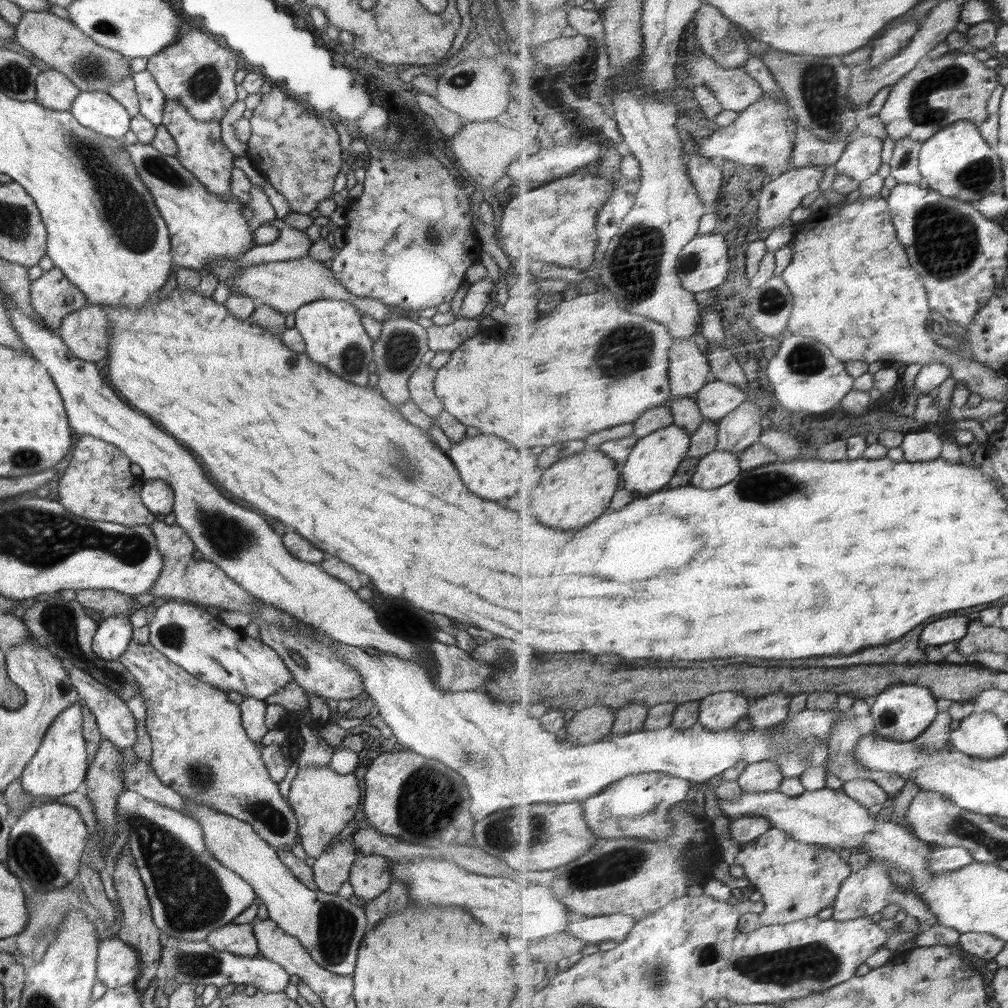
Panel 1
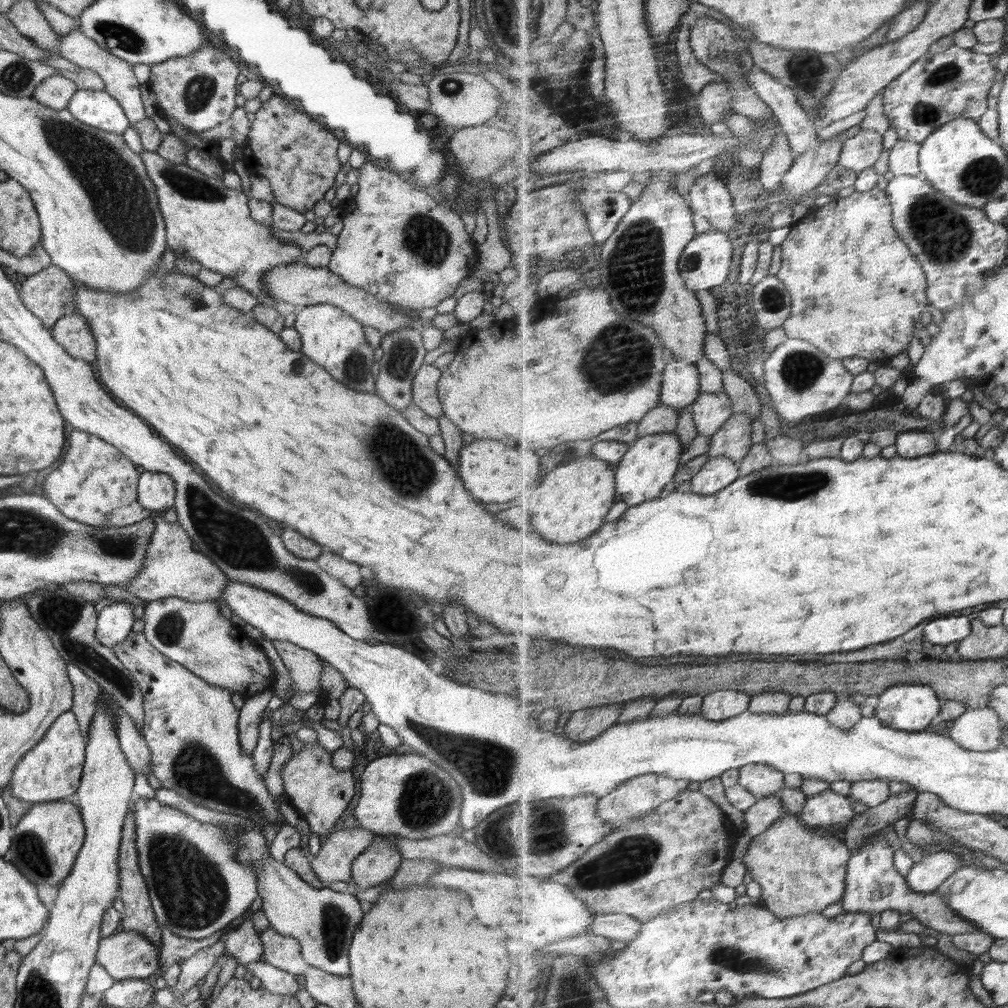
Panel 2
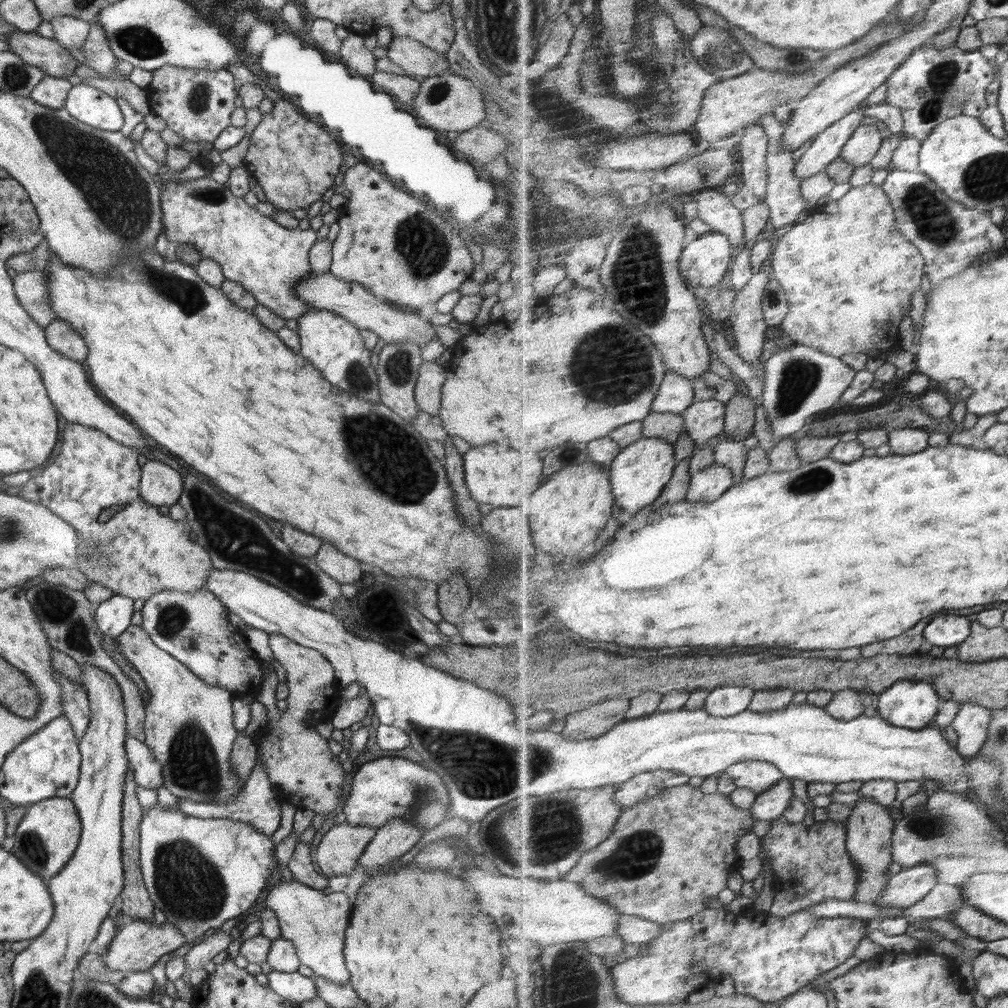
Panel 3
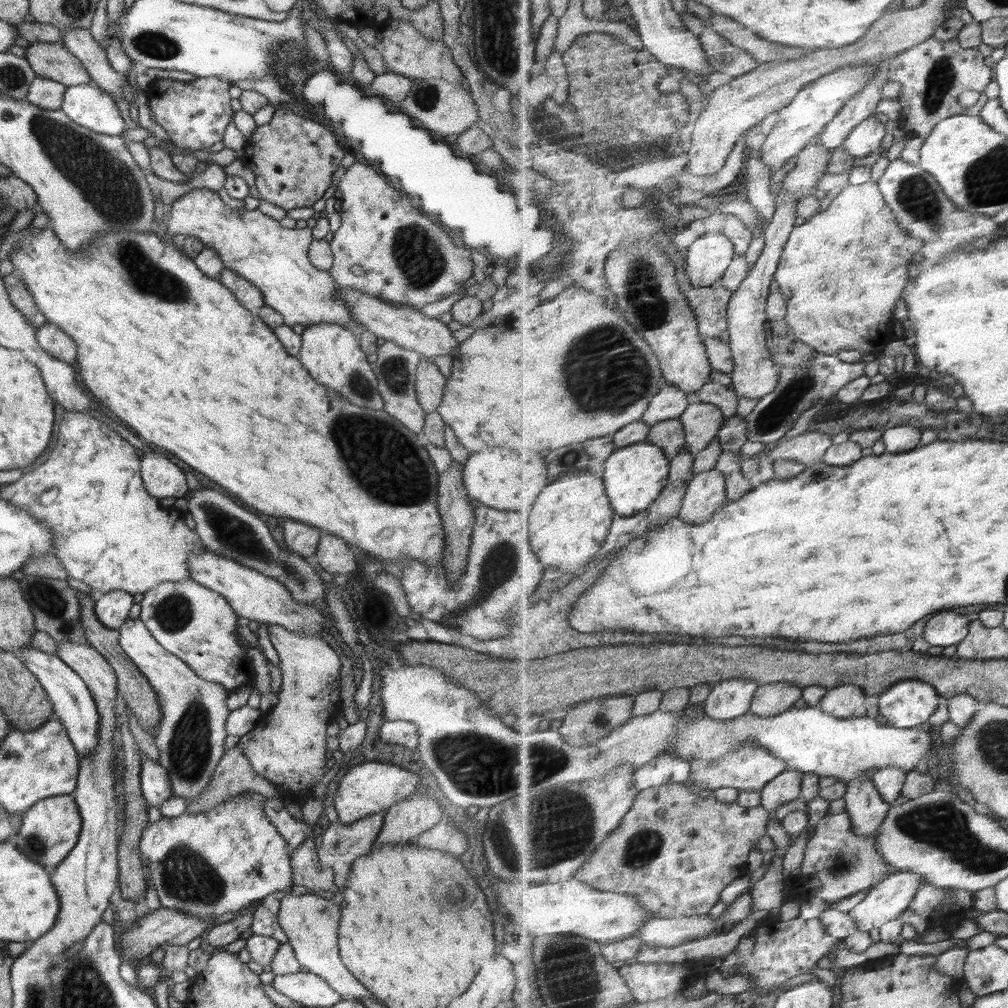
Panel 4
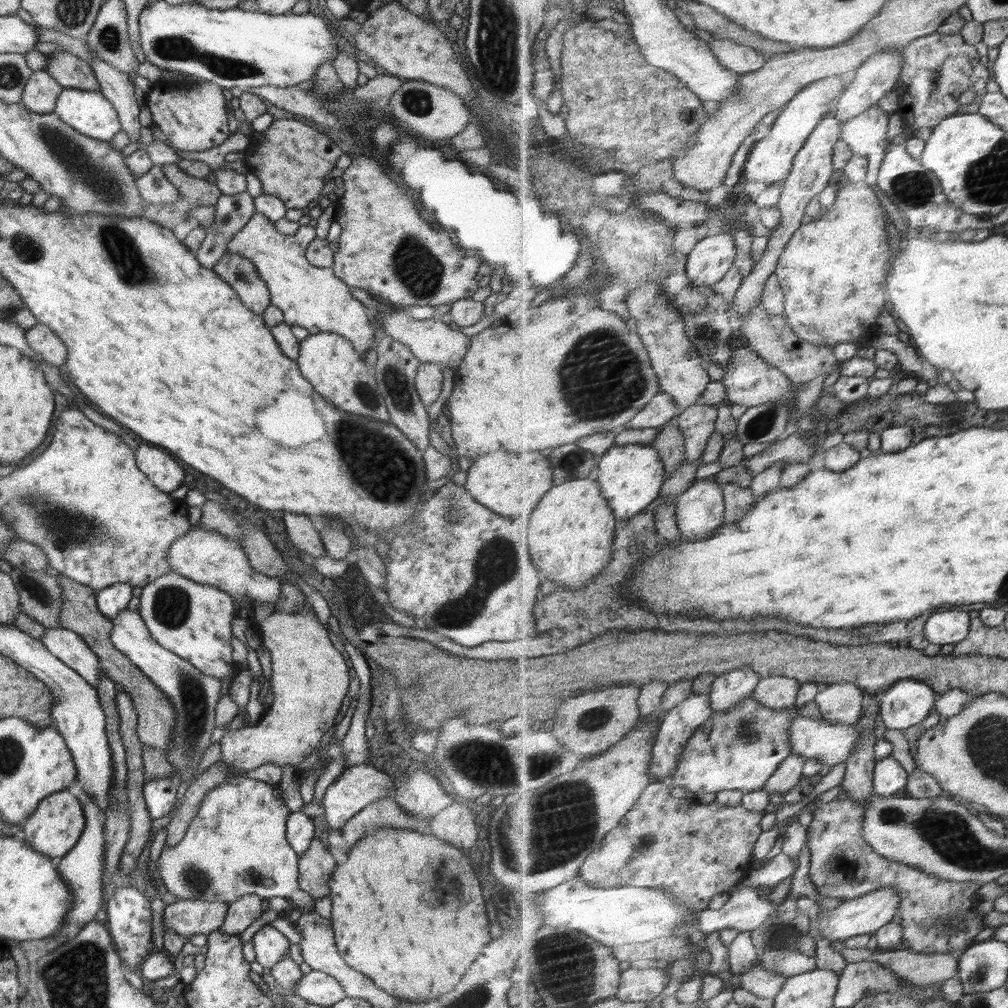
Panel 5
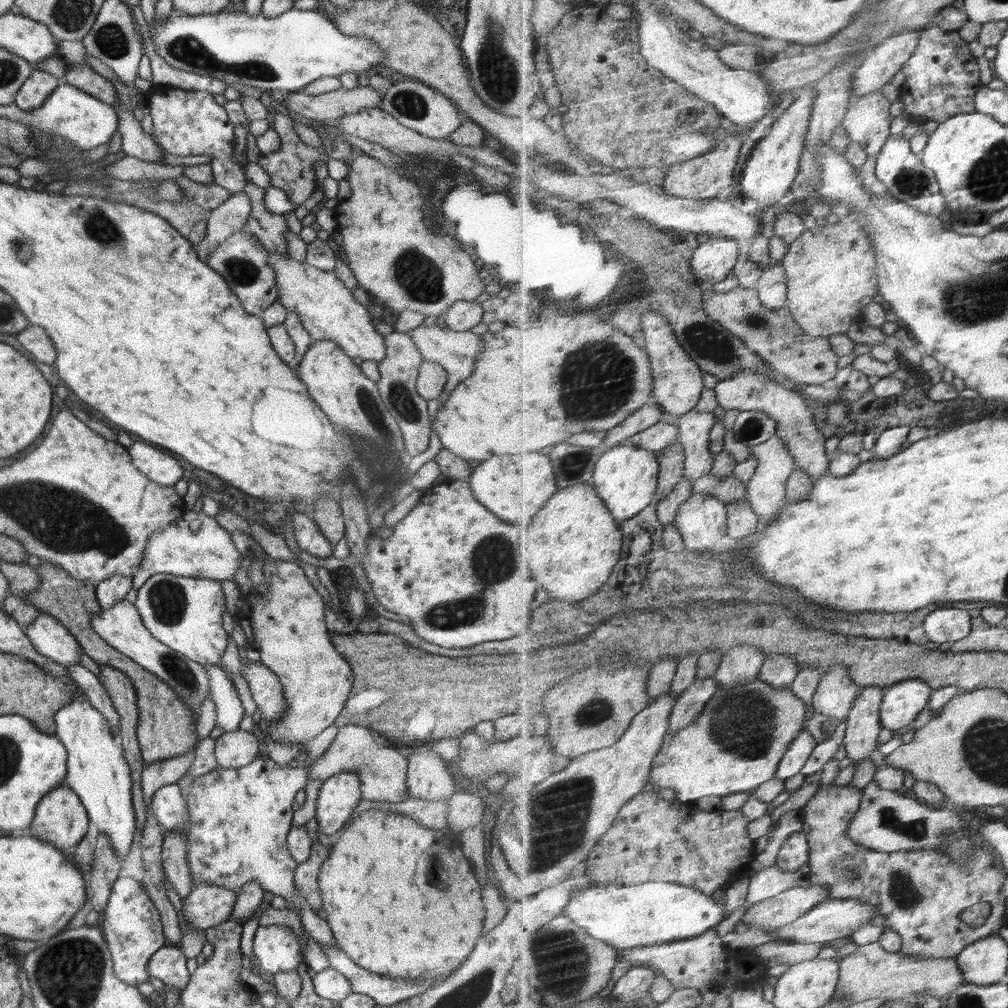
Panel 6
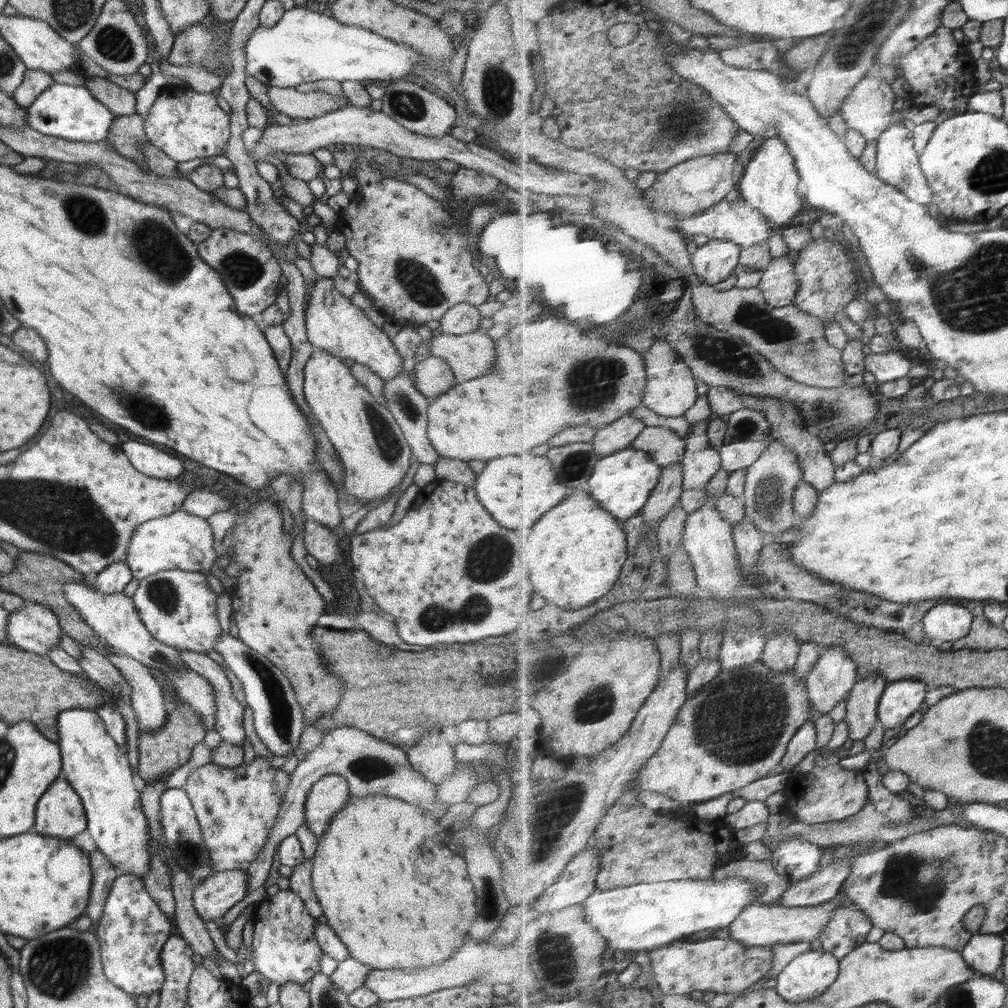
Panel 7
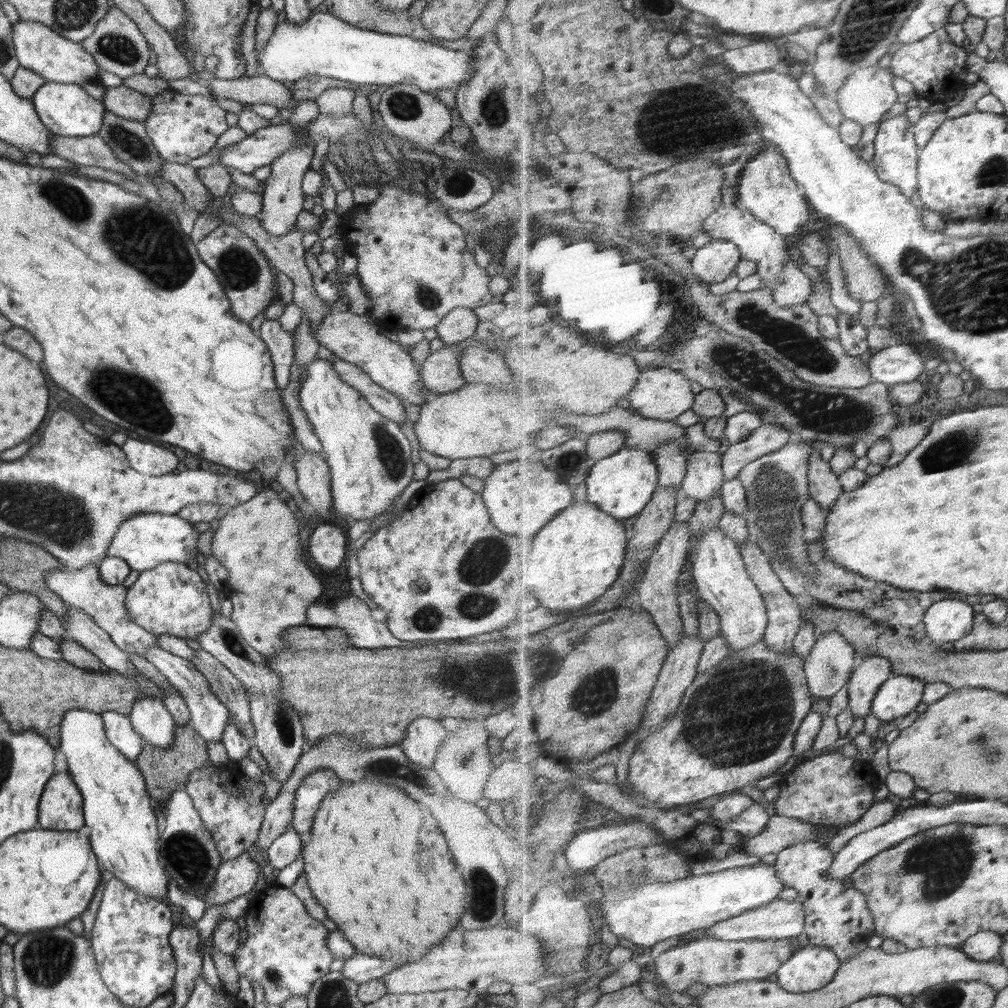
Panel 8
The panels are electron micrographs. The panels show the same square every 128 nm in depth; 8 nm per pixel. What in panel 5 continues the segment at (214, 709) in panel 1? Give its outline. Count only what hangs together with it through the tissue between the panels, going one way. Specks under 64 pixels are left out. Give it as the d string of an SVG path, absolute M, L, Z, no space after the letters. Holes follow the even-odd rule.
M125 608L112 622L110 642L114 648L124 654L132 664L135 664L173 704L176 713L175 725L172 740L168 743L168 748L164 753L168 764L179 770L180 782L187 782L193 778L196 768L202 762L204 751L212 742L212 733L216 727L214 725L216 722L214 708L220 699L221 679L202 674L187 660L157 644L139 611Z

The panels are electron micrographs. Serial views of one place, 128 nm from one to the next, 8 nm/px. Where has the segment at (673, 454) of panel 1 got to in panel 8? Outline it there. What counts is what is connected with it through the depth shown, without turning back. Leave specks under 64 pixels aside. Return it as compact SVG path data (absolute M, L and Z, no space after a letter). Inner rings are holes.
M625 447L618 453L595 463L586 484L588 500L591 503L615 518L629 519L643 513L660 488L659 463L656 462L656 455L651 452Z

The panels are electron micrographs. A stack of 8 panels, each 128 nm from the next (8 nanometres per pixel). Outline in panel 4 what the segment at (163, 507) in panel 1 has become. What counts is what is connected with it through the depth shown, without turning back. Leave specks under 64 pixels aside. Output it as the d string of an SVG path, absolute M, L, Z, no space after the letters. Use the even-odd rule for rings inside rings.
M156 452L140 453L141 477L145 489L158 501L164 498L183 497L191 486L186 483L182 470L176 462Z

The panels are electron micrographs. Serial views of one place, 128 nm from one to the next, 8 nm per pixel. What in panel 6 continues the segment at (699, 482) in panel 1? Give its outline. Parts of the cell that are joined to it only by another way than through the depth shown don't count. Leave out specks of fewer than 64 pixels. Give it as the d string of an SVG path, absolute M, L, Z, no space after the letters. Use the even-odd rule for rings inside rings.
M696 493L685 502L682 510L678 512L676 523L685 538L685 546L692 551L712 550L715 556L730 545L726 536L729 533L729 508L727 504L717 496Z

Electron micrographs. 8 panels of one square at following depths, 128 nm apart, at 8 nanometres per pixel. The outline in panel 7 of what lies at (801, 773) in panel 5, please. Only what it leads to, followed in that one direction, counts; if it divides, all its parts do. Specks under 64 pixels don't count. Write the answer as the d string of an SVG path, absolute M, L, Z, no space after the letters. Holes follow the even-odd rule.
M808 721L792 739L789 751L781 766L784 771L792 771L806 757L818 749L818 728L814 721Z

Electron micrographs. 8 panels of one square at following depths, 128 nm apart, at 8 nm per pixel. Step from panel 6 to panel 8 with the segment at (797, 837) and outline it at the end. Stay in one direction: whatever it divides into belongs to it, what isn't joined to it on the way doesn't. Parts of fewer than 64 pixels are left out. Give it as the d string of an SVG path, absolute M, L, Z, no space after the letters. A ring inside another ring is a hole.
M818 841L799 843L780 852L776 861L780 879L799 892L797 900L806 908L806 931L809 942L827 946L839 954L844 963L870 948L870 940L877 932L874 914L868 907L868 897L846 879L832 879L830 870L837 854Z

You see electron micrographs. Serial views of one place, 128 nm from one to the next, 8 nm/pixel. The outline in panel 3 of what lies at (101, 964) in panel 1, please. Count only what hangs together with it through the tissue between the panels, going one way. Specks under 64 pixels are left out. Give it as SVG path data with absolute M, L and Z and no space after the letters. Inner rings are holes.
M134 919L133 922L116 933L108 945L103 961L110 970L120 970L124 974L150 972L150 968L158 962L162 955L178 950L186 942L188 942L186 937L170 923L165 922L160 927L155 922L146 923L146 921Z

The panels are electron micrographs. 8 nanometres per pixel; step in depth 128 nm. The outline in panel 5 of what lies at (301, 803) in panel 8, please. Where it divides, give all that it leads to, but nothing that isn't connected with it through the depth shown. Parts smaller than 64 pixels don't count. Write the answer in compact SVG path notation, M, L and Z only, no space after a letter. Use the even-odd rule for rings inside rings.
M362 763L344 768L341 775L328 786L323 797L326 822L330 830L338 830L349 818L375 800L392 797L391 778L373 765Z

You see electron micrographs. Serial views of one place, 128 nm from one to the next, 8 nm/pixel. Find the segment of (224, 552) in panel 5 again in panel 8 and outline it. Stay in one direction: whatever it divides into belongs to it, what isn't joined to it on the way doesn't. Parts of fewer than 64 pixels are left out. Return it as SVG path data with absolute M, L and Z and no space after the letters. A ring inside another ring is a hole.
M135 514L119 526L108 547L107 556L121 558L132 570L138 572L152 570L163 562L180 562L186 565L188 560L201 554L198 549L198 535L199 532L194 529L193 523L180 518L177 514Z

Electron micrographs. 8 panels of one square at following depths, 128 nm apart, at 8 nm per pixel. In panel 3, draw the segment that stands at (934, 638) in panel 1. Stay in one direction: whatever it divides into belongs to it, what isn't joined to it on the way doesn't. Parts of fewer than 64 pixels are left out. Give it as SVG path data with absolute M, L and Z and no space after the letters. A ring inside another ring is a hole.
M967 615L942 616L936 618L927 627L925 638L935 646L962 645L971 637L973 621Z

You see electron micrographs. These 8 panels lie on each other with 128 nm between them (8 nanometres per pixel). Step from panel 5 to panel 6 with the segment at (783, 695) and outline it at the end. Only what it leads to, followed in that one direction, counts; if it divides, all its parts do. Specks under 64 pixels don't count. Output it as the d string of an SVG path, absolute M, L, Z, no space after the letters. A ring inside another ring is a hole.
M772 655L767 657L759 678L778 690L791 688L796 682L801 668L798 661L790 655Z

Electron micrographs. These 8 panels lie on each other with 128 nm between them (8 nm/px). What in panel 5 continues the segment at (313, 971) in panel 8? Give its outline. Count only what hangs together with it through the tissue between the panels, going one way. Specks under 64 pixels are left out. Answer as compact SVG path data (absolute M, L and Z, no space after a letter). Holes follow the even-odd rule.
M264 925L252 938L255 961L267 971L284 955L288 955L290 941L284 934L270 925Z

